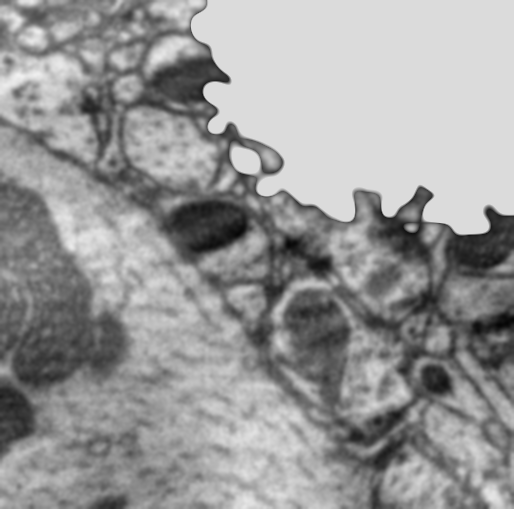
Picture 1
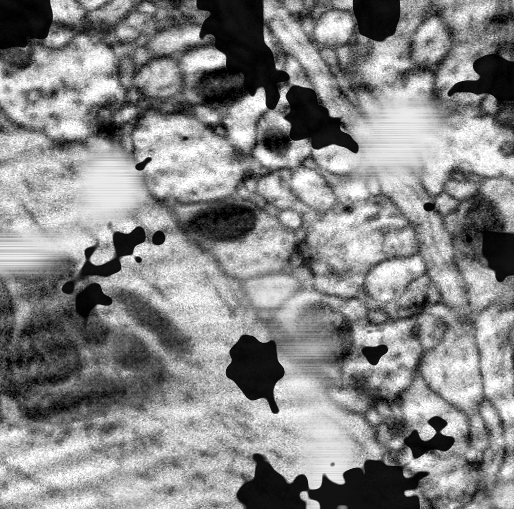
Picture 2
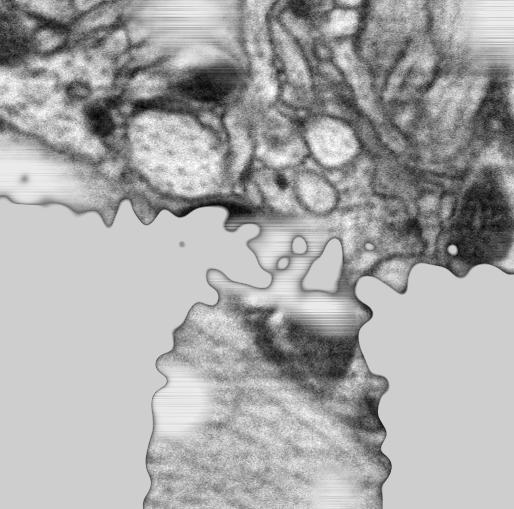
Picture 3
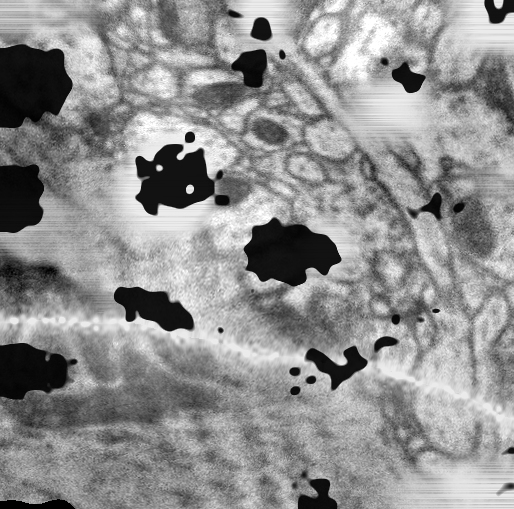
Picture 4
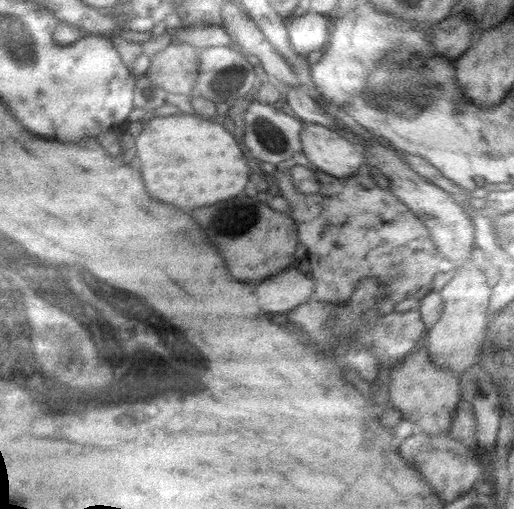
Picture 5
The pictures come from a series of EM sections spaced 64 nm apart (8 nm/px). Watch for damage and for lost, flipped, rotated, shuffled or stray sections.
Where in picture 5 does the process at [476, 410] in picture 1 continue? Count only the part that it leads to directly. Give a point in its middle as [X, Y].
[456, 336]

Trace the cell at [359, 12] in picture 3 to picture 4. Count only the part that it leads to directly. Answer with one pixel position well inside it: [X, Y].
[322, 38]

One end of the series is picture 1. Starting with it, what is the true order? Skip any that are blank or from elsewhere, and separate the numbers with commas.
1, 3, 2, 4, 5

